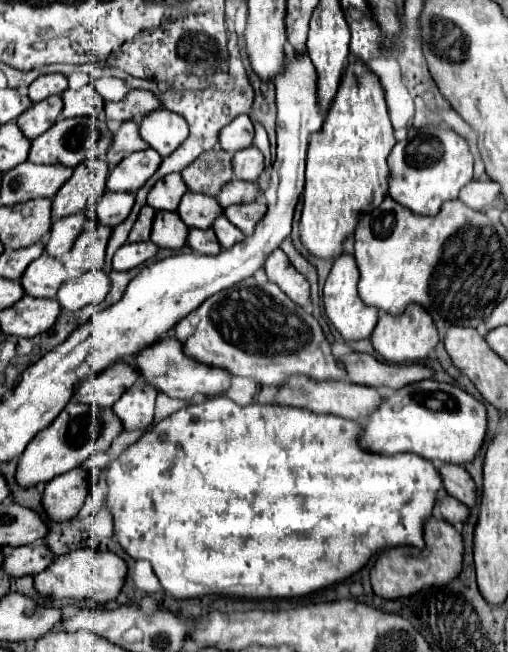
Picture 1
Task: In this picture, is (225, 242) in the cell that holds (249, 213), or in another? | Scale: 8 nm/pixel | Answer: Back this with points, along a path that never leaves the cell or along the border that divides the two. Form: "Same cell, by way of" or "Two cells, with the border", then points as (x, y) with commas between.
Two cells, with the border (223, 213), (228, 217), (228, 220), (230, 220), (230, 222), (232, 222), (232, 224), (236, 226), (236, 228), (239, 228), (244, 233), (245, 237)

